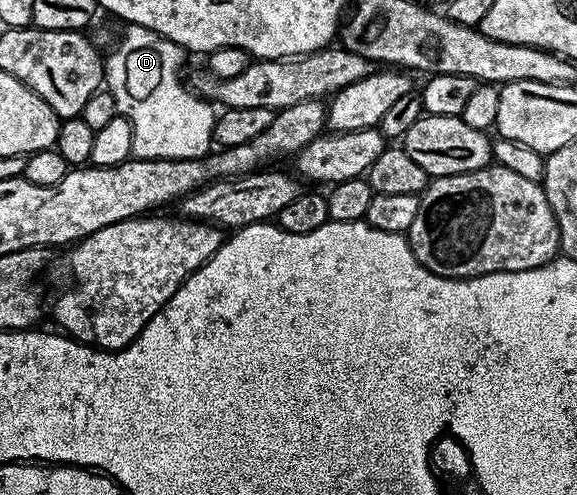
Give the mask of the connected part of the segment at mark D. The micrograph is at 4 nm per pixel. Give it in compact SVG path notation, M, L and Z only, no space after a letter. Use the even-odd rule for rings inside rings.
M147 27L125 28L126 36L117 40L104 63L104 83L116 101L118 114L124 116L132 125L133 158L136 159L200 159L211 154L214 140L216 111L211 104L182 84L183 48L158 35Z

